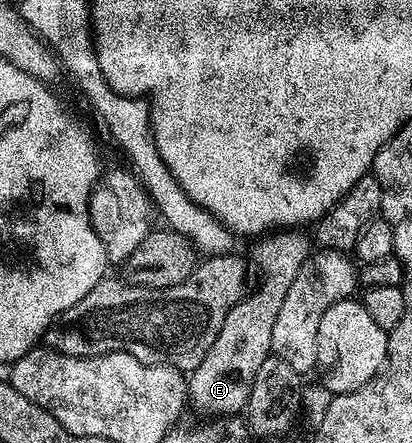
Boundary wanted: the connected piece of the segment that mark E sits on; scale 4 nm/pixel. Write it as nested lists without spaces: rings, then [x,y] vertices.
[[[282,229],[276,233],[266,234],[258,238],[253,247],[253,259],[265,271],[265,284],[258,291],[253,290],[227,313],[227,321],[223,321],[223,329],[219,329],[219,337],[211,341],[211,349],[202,359],[198,359],[197,367],[187,379],[187,399],[197,411],[202,411],[205,417],[233,417],[244,412],[249,405],[251,385],[255,385],[255,373],[259,373],[259,365],[267,361],[273,349],[273,330],[275,317],[283,305],[283,297],[287,297],[287,289],[291,289],[291,281],[299,277],[299,269],[311,254],[311,239],[297,229]]]

